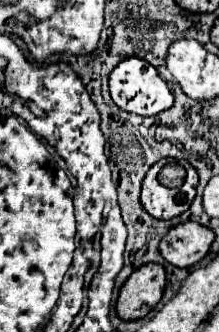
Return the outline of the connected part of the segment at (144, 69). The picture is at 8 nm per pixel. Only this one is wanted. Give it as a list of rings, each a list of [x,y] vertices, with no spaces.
[[[142,58],[122,60],[110,74],[110,94],[120,110],[138,114],[138,116],[156,116],[174,104],[174,96],[168,84],[158,76],[156,68]]]

